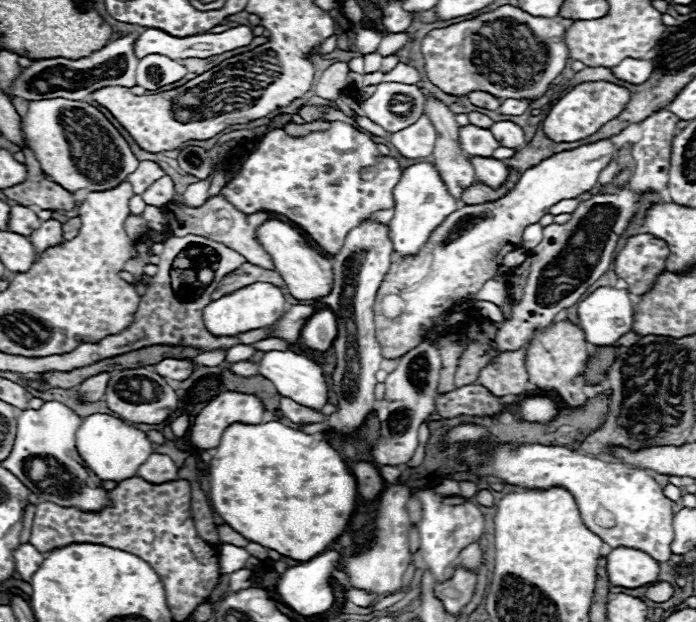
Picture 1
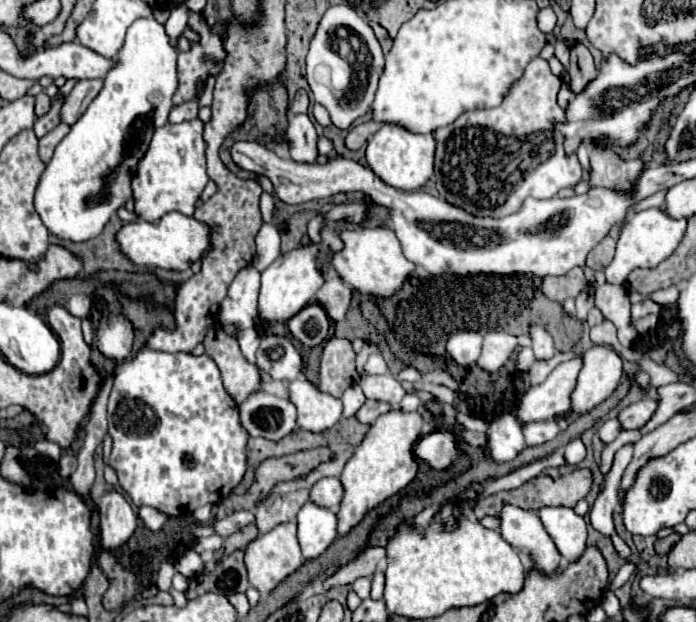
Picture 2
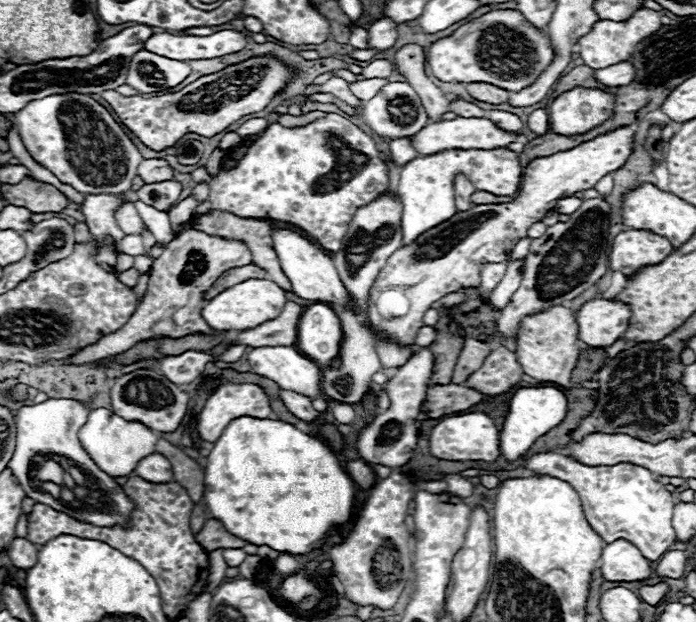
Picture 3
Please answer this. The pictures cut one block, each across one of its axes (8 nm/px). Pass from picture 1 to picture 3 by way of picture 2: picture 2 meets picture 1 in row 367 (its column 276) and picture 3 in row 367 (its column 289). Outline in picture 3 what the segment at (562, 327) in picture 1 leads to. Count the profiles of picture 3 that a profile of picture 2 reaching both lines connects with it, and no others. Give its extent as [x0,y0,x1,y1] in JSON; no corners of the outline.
[516,306,580,388]

